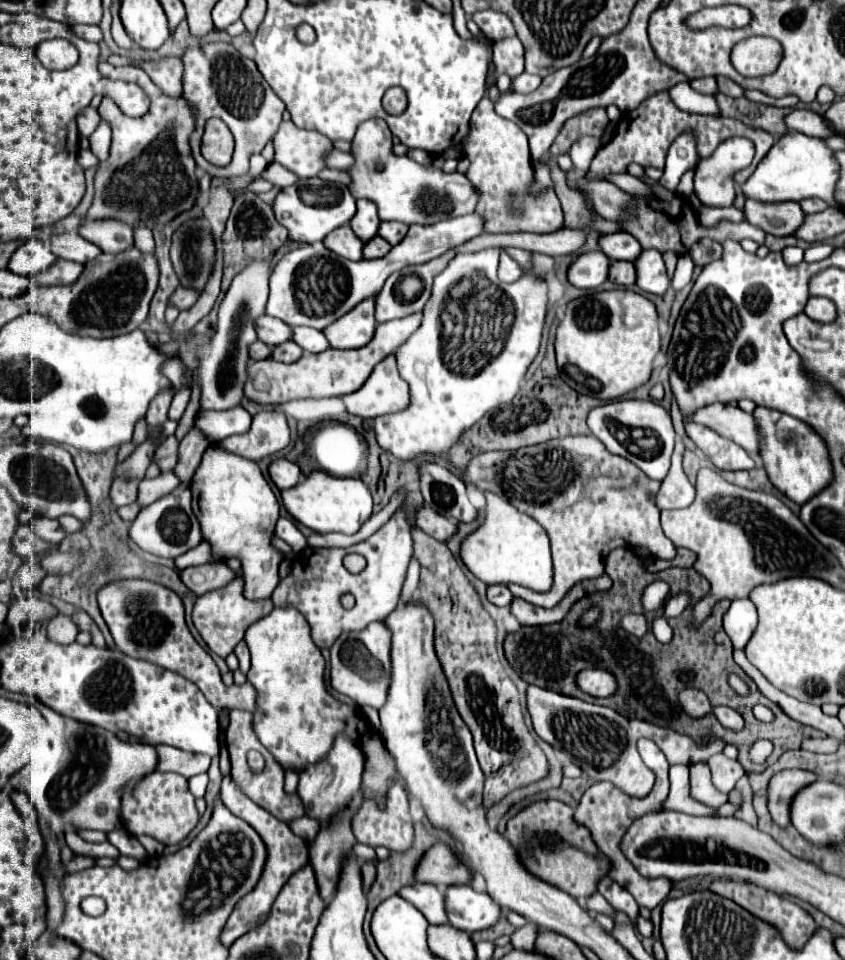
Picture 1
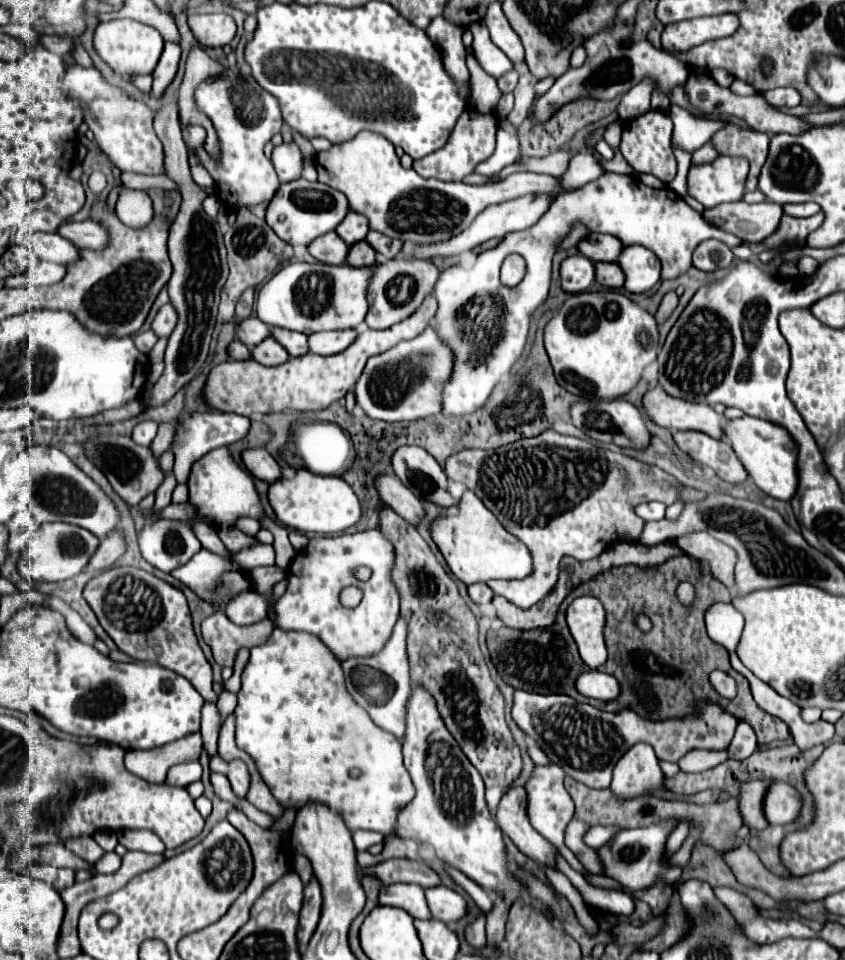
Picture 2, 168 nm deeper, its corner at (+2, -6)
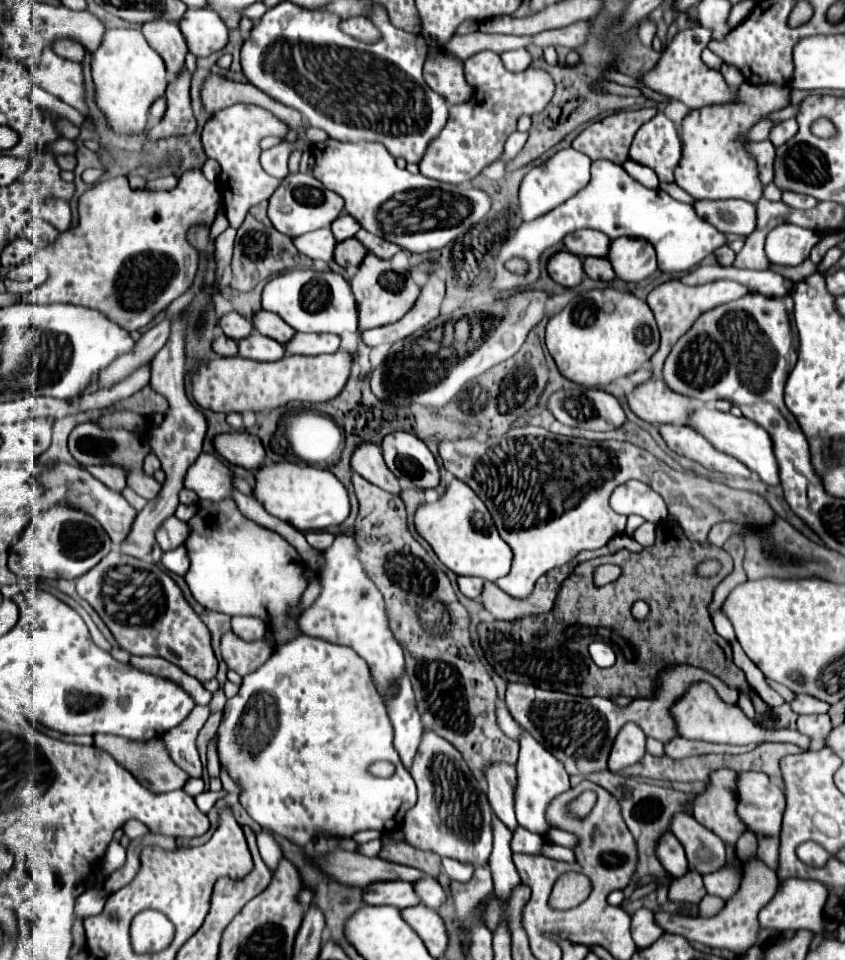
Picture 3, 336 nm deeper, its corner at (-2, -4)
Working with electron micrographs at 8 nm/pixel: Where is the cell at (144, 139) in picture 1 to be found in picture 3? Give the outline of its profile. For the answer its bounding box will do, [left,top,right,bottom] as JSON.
[30,51,86,113]

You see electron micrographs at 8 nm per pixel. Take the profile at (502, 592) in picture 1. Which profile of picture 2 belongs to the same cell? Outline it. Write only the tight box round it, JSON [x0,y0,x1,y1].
[468,583,494,605]

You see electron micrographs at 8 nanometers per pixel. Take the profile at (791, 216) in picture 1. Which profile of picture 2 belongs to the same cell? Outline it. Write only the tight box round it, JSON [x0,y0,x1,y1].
[704,201,784,243]

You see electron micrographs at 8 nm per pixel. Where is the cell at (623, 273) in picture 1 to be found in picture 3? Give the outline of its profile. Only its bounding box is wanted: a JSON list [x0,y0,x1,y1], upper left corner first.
[582,257,614,281]

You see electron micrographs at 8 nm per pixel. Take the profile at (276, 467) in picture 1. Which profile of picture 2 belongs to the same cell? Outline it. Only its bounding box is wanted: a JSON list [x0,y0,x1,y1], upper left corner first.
[242,449,282,483]

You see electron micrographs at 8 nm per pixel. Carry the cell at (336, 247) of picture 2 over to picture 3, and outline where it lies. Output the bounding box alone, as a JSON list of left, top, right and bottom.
[292,229,336,261]

